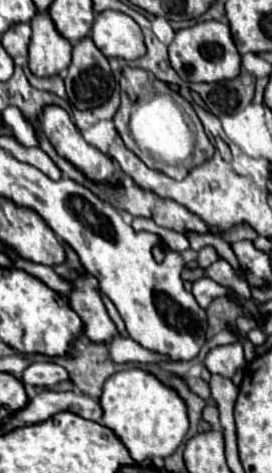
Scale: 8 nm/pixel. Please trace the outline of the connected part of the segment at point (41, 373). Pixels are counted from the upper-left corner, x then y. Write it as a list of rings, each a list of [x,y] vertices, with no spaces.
[[[32,363],[24,371],[24,383],[34,385],[34,387],[54,387],[62,381],[68,381],[68,373],[64,367],[56,363]]]

